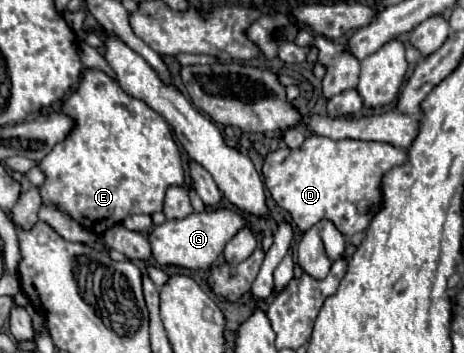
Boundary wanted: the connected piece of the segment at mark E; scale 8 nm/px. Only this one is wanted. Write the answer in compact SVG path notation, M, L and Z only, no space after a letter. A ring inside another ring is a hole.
M85 70L77 90L65 100L61 110L75 118L75 128L65 142L59 142L39 162L39 168L45 174L45 182L39 186L39 192L43 204L53 204L85 230L101 236L131 214L163 212L163 192L167 192L169 186L185 186L181 152L167 120L141 100L127 96L105 72Z

